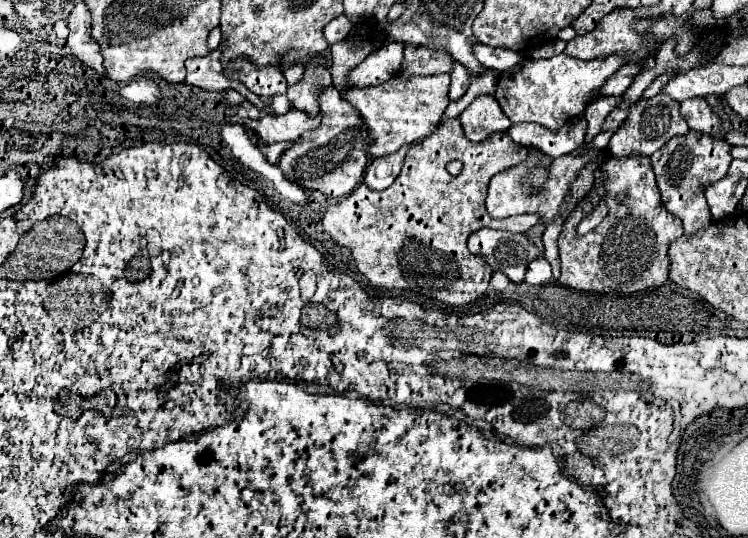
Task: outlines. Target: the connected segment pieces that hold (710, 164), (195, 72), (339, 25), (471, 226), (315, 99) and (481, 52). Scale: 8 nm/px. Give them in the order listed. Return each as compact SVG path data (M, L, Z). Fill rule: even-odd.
M690 130L684 136L672 138L664 148L650 156L656 184L664 208L684 222L684 236L692 236L712 224L712 214L704 198L704 190L726 176L732 162L732 146L724 138L712 138Z
M220 48L210 50L210 54L206 54L204 58L190 58L186 62L186 70L188 70L186 84L192 84L192 86L204 88L204 90L216 90L216 92L220 92L224 88L234 88L256 108L266 108L266 104L256 94L252 94L242 82L228 80L224 76L222 66L220 66Z
M342 14L340 18L334 18L334 20L324 28L324 34L326 34L328 44L336 44L336 42L344 40L350 30L352 30L352 22Z
M446 118L434 134L406 152L404 166L390 188L374 192L361 182L352 194L328 206L322 220L324 230L340 246L352 250L358 270L374 286L384 288L394 278L398 280L400 274L410 274L410 278L422 280L424 294L448 306L468 304L484 294L492 278L492 268L468 252L468 236L480 228L528 232L538 224L536 214L496 220L488 216L484 206L490 178L526 158L528 148L516 144L506 132L496 132L484 142L468 142L460 118ZM452 160L462 162L458 176L446 170L446 164Z
M310 62L304 68L302 80L294 86L288 86L286 96L292 102L292 108L316 116L320 112L320 94L330 86L332 86L330 68L326 68L324 64Z
M482 42L474 44L474 58L482 62L488 68L494 68L498 72L510 70L514 64L522 60L522 56L514 50L504 50L504 48L494 48L494 46L484 46Z

